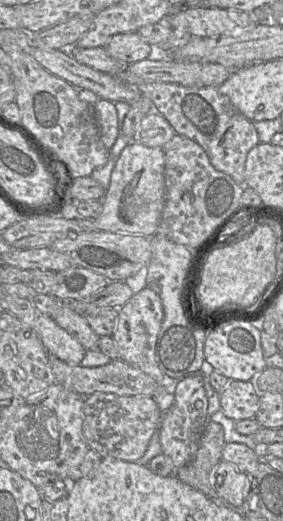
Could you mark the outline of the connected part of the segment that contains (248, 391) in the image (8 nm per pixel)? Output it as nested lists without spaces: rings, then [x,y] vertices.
[[[230,380],[219,399],[220,410],[234,421],[255,418],[260,405],[260,393],[252,381]]]

